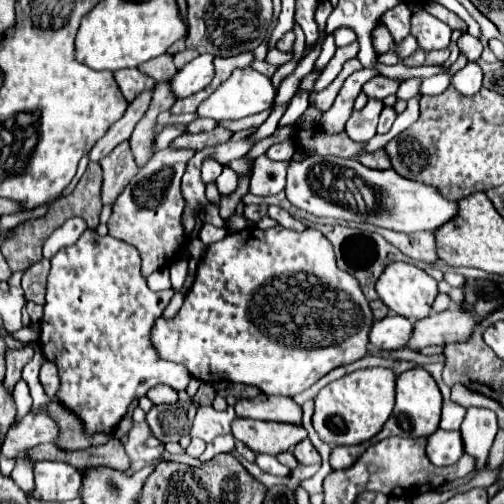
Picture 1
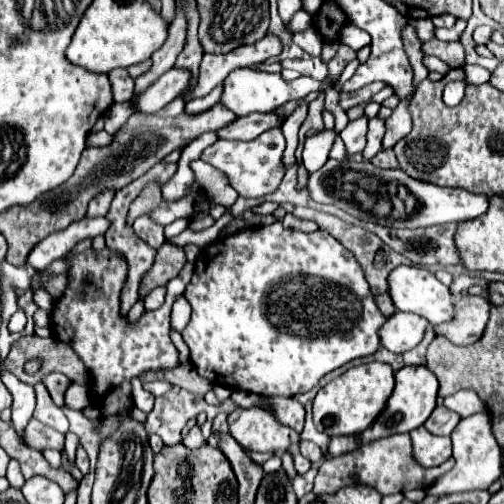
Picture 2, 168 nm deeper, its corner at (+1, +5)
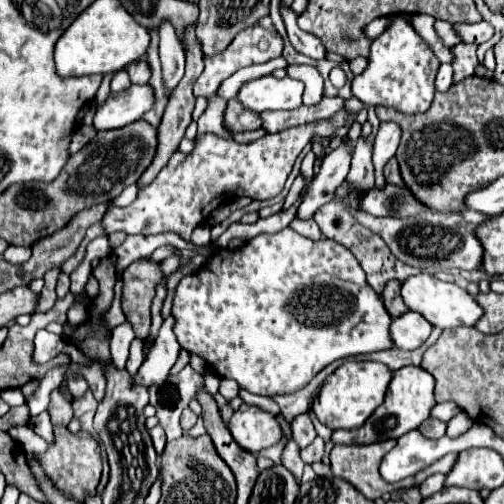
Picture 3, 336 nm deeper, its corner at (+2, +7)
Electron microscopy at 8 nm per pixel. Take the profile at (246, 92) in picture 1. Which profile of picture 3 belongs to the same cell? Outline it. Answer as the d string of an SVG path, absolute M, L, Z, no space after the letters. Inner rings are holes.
M265 75L261 79L249 81L241 87L237 99L243 101L245 107L261 113L271 109L297 109L301 107L303 83L297 79L275 79L273 75Z

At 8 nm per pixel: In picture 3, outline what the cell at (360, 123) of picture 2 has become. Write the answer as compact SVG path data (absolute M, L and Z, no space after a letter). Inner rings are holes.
M345 145L323 159L319 173L315 175L303 203L297 209L297 219L311 219L321 205L329 203L335 197L335 189L345 181L349 173L349 161L351 149L345 149Z

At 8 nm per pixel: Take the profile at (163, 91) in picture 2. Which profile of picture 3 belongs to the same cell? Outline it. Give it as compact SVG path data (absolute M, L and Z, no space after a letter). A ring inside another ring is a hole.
M131 85L127 91L111 93L105 103L101 103L93 117L93 127L97 131L121 129L137 119L153 105L153 91L147 85Z

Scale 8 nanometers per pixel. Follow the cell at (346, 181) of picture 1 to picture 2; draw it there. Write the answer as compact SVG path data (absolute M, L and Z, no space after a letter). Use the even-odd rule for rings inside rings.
M328 159L322 169L310 173L306 189L316 203L336 205L358 219L398 229L416 229L468 221L482 215L488 209L488 195L474 195L466 189L440 187L436 183L418 181L400 169L378 171L368 161L356 163Z

